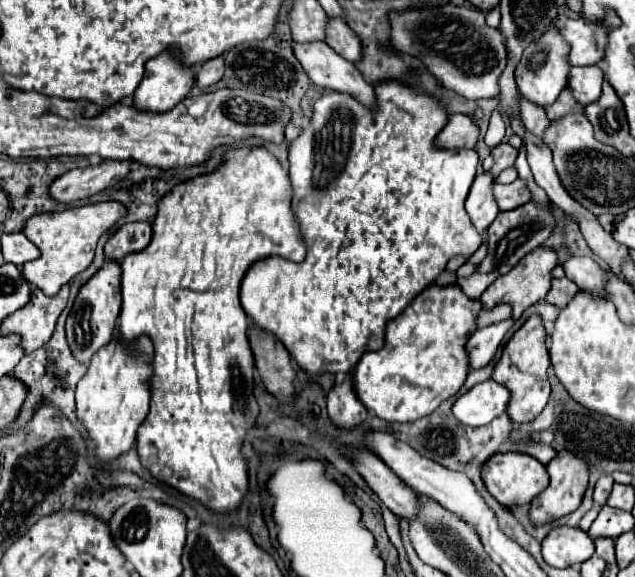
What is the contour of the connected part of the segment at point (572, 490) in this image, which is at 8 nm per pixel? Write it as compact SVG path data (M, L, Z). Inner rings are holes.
M560 451L548 465L548 475L550 475L550 483L548 487L530 503L530 511L528 511L528 519L532 521L532 525L544 525L544 523L550 523L554 519L560 519L572 511L578 509L580 501L582 501L582 495L586 491L586 485L588 485L588 465L574 457L572 453L568 451Z

